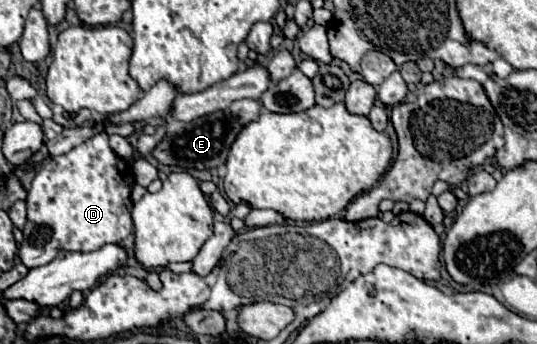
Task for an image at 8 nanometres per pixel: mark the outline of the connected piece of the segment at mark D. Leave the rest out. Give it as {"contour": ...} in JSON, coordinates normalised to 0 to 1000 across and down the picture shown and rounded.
{"contour":[[[199,387],[177,392],[158,416],[143,422],[121,451],[95,456],[69,497],[58,549],[50,561],[50,654],[43,666],[43,706],[35,718],[35,753],[54,776],[88,770],[106,747],[110,730],[181,730],[199,706],[225,706],[248,672],[244,642],[244,544],[251,532],[244,480],[225,462],[199,410]]]}

